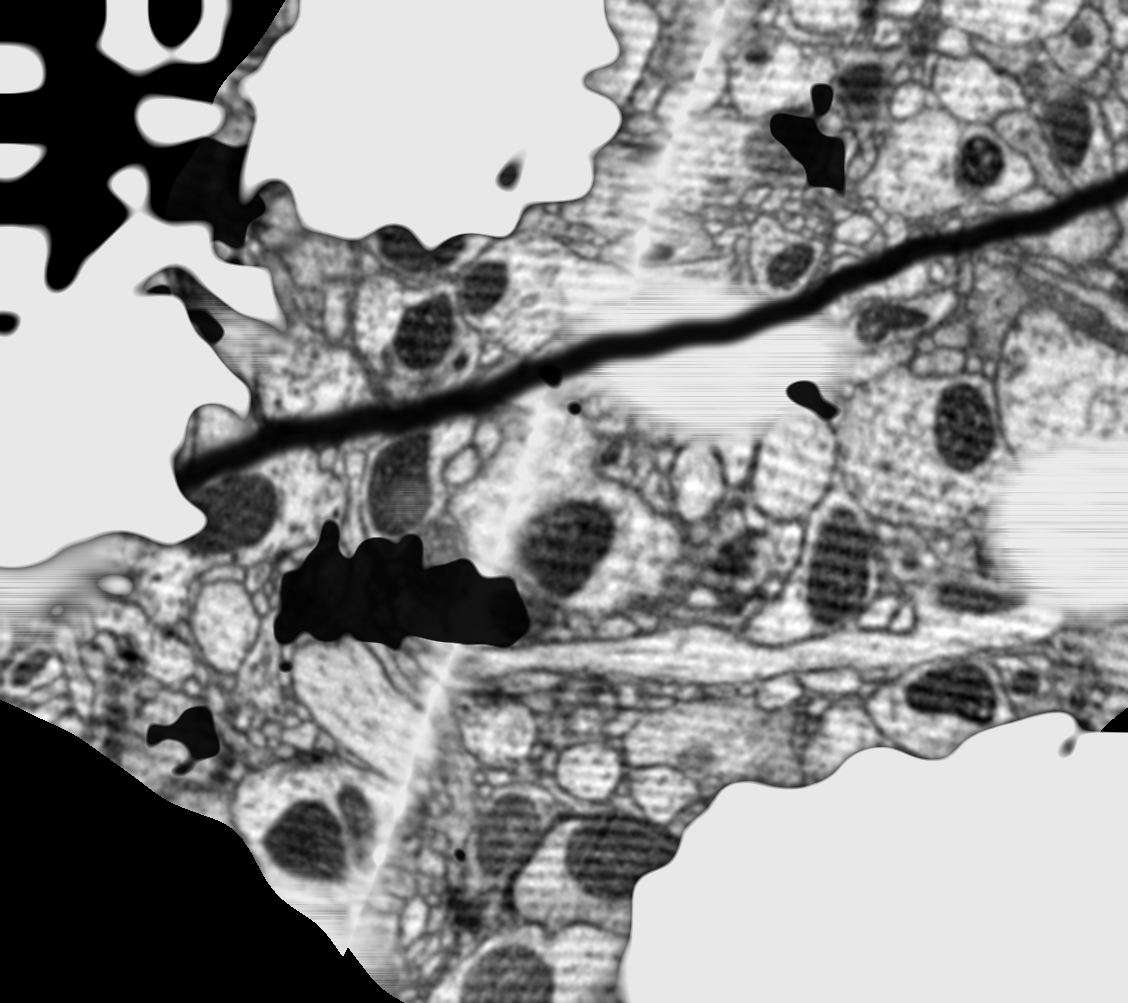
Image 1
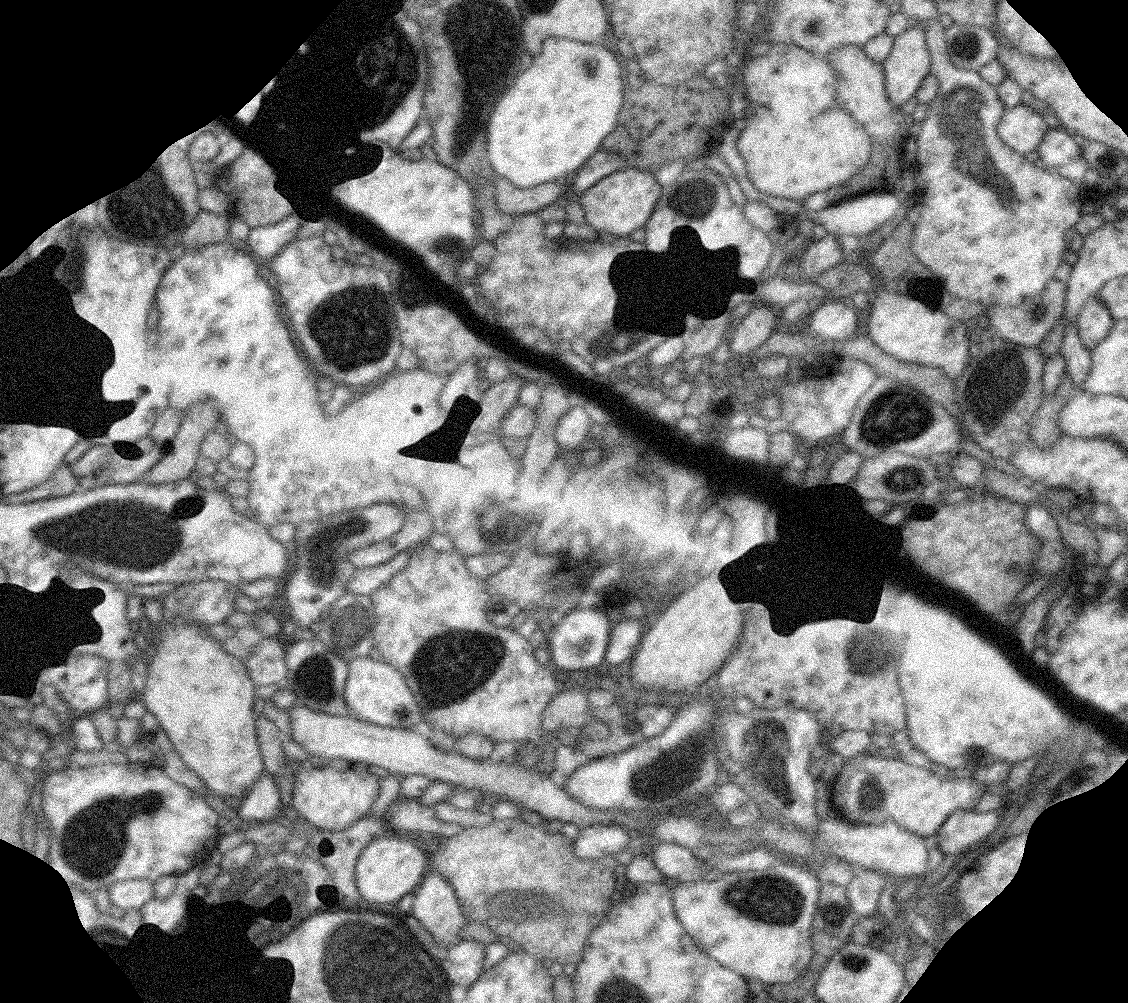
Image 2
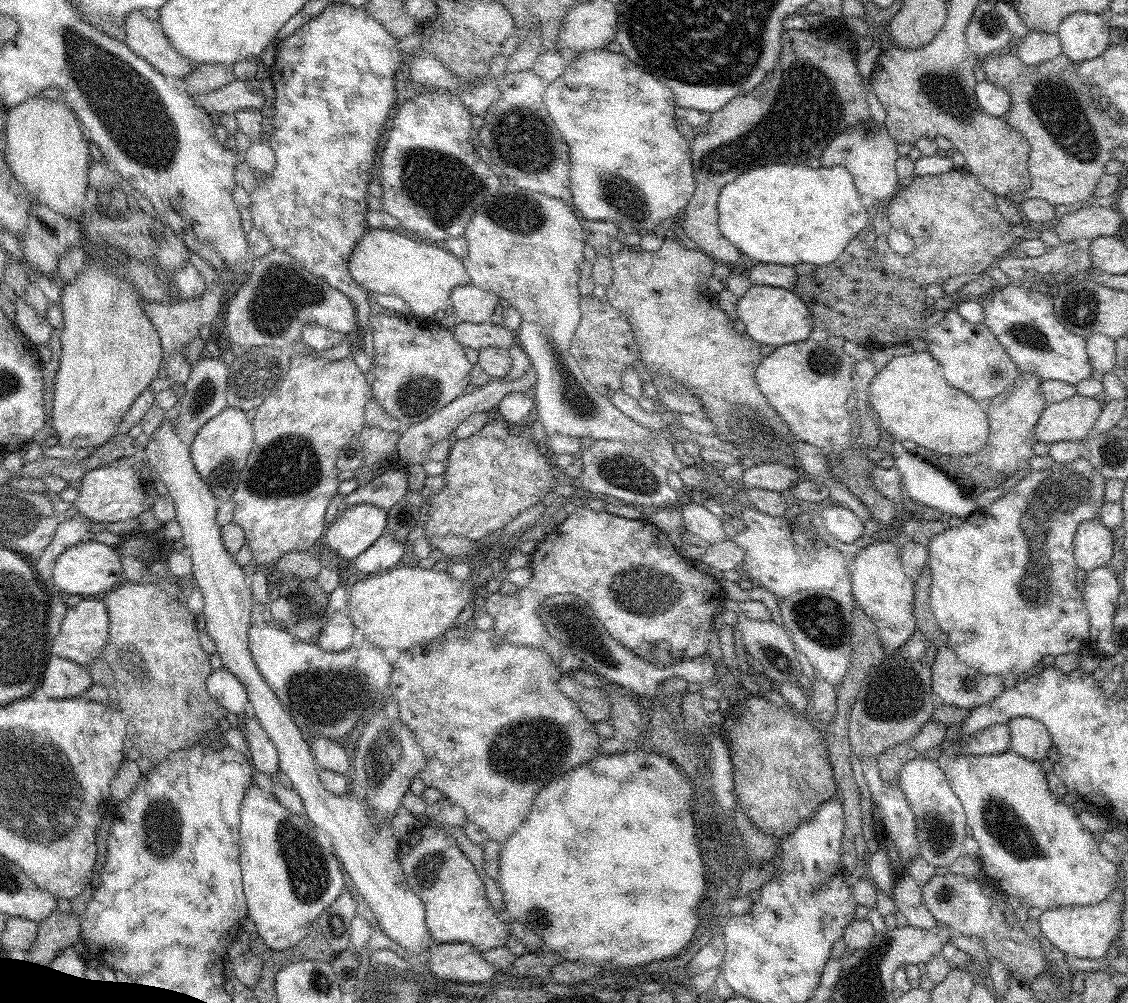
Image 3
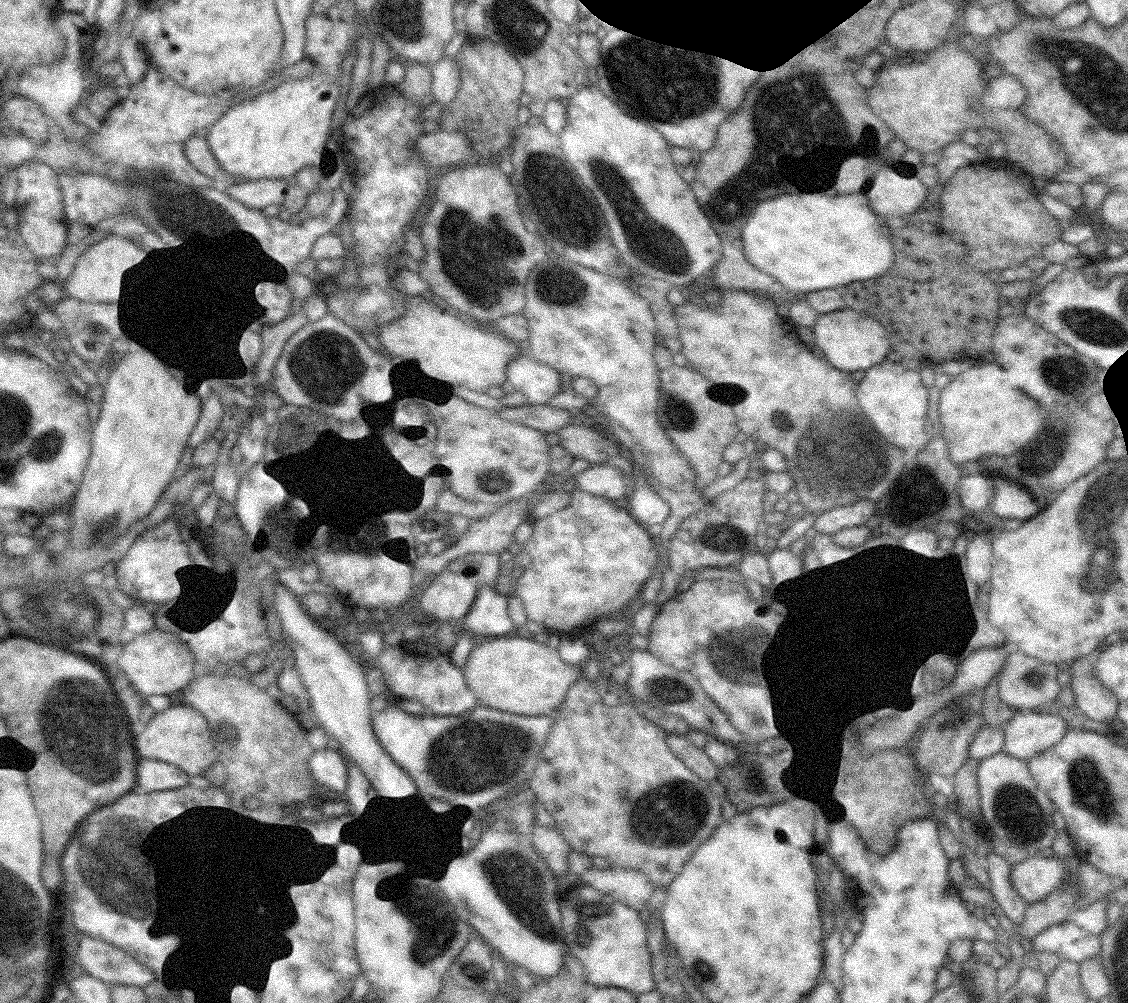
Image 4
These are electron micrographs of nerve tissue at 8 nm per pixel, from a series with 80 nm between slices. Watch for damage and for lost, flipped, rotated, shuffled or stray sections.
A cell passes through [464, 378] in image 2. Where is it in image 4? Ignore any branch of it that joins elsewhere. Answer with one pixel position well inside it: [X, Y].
[539, 381]

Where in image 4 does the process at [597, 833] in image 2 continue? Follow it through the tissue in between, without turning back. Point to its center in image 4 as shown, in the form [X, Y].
[327, 766]

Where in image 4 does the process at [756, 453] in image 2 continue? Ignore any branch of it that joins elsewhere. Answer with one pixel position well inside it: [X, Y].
[786, 570]

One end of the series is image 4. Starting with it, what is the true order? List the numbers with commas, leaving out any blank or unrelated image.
4, 1, 3, 2

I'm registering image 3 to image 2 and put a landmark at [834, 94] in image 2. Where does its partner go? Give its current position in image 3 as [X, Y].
[996, 391]

